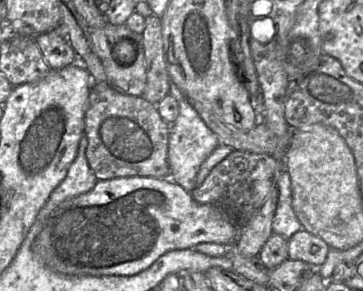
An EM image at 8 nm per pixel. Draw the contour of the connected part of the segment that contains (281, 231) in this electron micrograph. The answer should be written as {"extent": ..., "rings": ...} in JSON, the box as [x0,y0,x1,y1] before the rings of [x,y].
{"extent":[272,171,302,240],"rings":[[[288,171],[280,172],[277,189],[279,196],[272,221],[272,231],[288,240],[302,229],[292,207],[292,185]]]}

